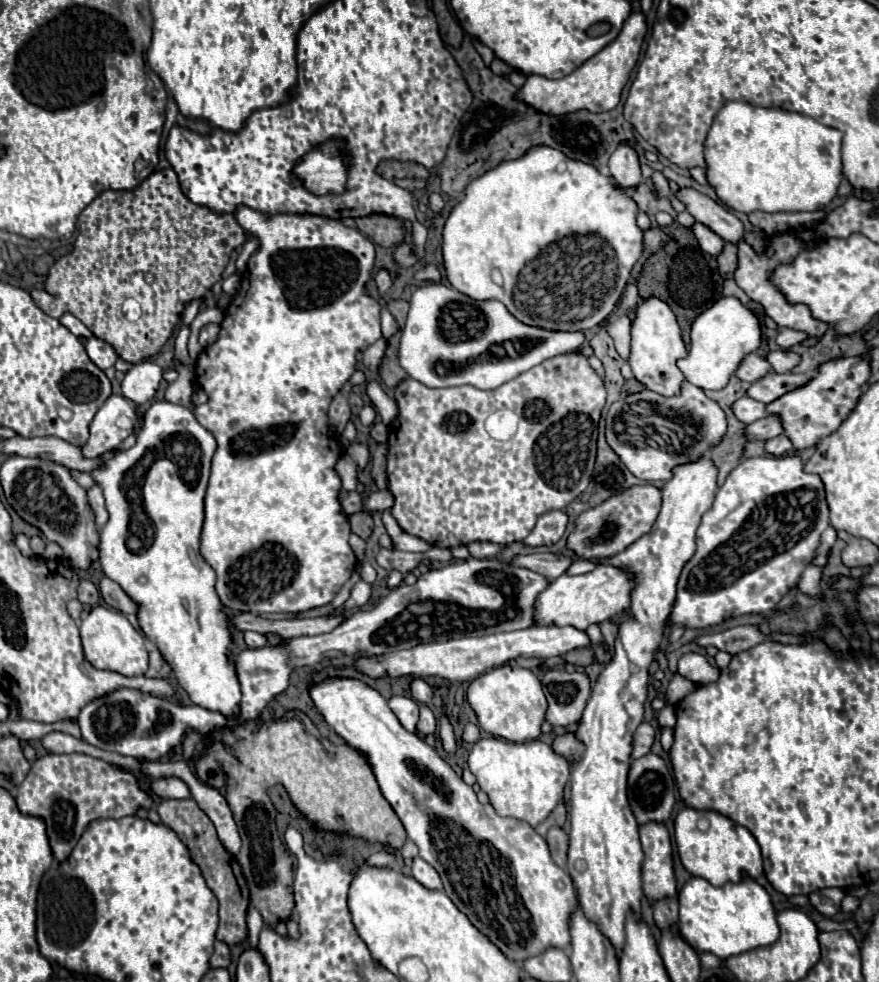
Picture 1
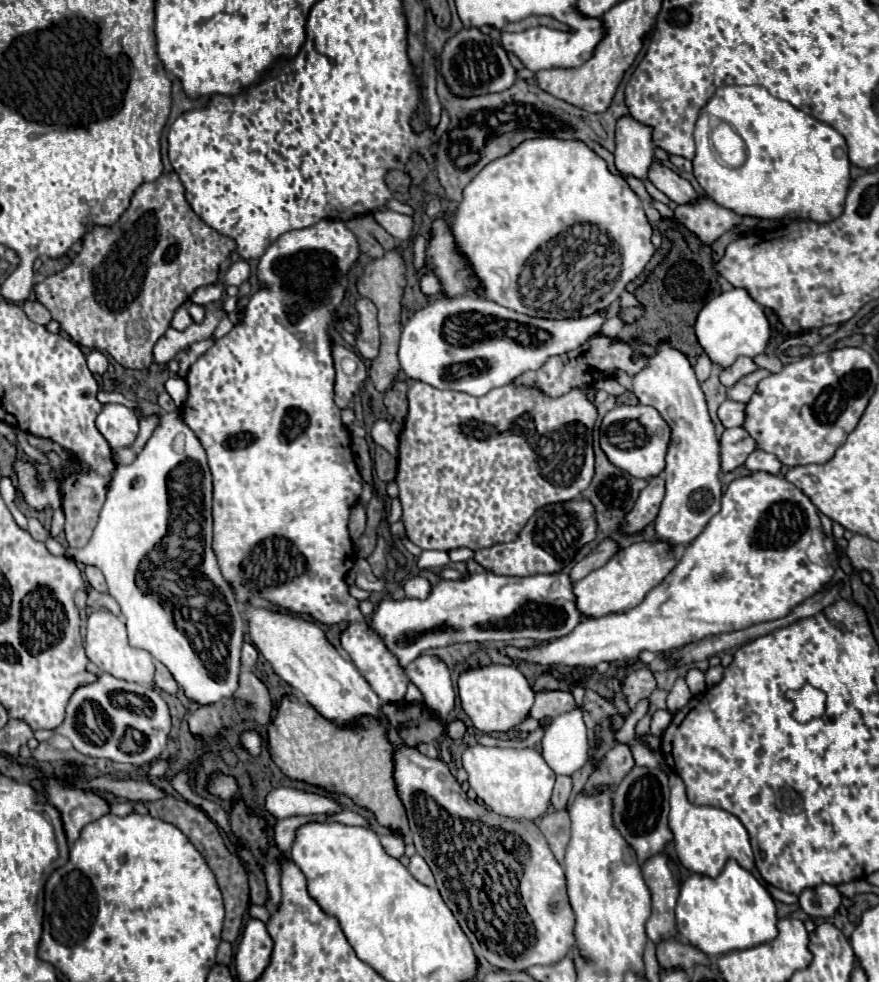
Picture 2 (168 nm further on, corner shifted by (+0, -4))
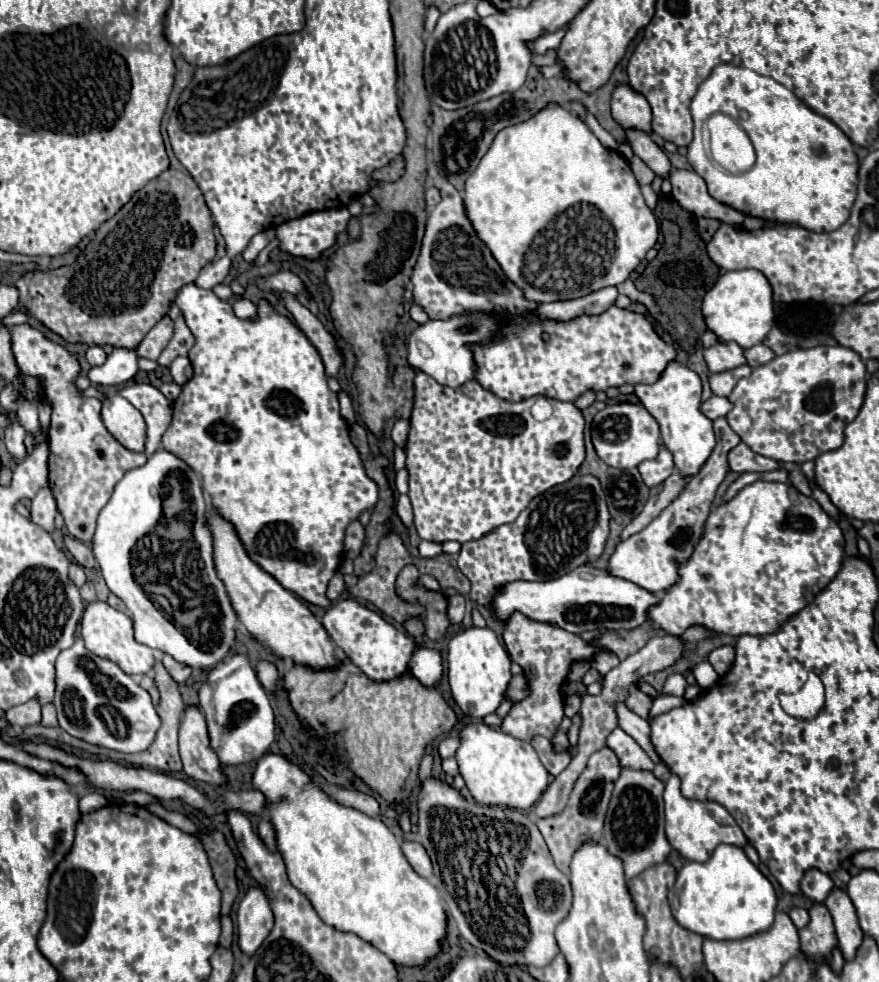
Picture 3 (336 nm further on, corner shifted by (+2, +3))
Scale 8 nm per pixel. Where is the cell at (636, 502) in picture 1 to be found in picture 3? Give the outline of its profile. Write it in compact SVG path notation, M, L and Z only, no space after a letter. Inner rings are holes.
M662 447L660 453L658 453L658 457L652 459L652 461L642 461L638 465L638 471L640 471L644 483L650 489L656 487L656 485L660 485L660 483L664 483L674 473L674 461L672 461L670 451L666 447Z

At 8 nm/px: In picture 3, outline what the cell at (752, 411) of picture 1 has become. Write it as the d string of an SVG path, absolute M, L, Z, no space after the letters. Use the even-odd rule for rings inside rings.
M712 395L708 401L702 403L700 409L702 409L702 413L704 413L706 417L710 417L710 419L714 421L714 419L718 419L718 417L726 417L728 411L732 409L732 403L730 403L726 397L716 397L716 395Z

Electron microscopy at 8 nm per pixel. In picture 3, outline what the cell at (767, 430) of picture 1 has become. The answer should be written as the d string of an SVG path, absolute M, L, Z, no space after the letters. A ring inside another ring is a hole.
M724 417L714 421L714 433L716 433L718 443L710 459L698 471L698 475L692 477L688 487L648 527L628 537L626 541L618 543L616 551L608 559L608 573L612 573L614 577L632 581L634 585L640 585L642 589L648 589L650 593L662 593L664 589L668 589L670 585L678 581L676 567L690 557L696 541L700 539L704 521L710 513L714 493L728 473L728 453L740 443L740 437L730 429Z

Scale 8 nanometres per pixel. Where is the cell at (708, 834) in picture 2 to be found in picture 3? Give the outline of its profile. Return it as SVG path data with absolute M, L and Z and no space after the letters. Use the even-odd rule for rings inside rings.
M670 775L666 781L666 791L664 791L664 803L666 803L666 835L670 845L690 861L708 861L712 857L712 849L720 843L730 843L736 847L746 845L746 837L736 825L734 817L718 803L714 801L696 801L696 799L686 799L680 793L680 779L678 775Z

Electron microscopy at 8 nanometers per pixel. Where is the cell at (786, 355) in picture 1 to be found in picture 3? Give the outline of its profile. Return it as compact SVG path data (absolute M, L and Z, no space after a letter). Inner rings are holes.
M754 345L754 347L746 349L746 351L744 351L744 355L746 355L746 359L748 359L748 365L750 365L750 367L766 365L766 363L768 363L768 361L772 361L772 357L774 357L772 349L768 349L766 345Z

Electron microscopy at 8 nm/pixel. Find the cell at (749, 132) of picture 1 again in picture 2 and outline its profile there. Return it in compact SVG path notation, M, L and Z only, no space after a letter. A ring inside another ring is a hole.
M732 84L718 88L700 110L694 140L696 156L692 164L698 184L706 196L740 216L766 220L802 218L822 224L838 218L844 210L850 186L846 140L832 126L772 96L762 86ZM719 156L725 166L718 162Z

